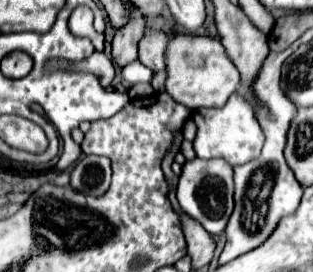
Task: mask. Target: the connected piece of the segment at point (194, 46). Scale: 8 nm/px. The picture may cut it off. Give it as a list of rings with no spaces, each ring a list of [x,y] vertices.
[[[174,31],[166,47],[166,93],[188,109],[222,107],[226,99],[236,91],[240,73],[228,59],[222,43],[204,35],[188,35]]]

